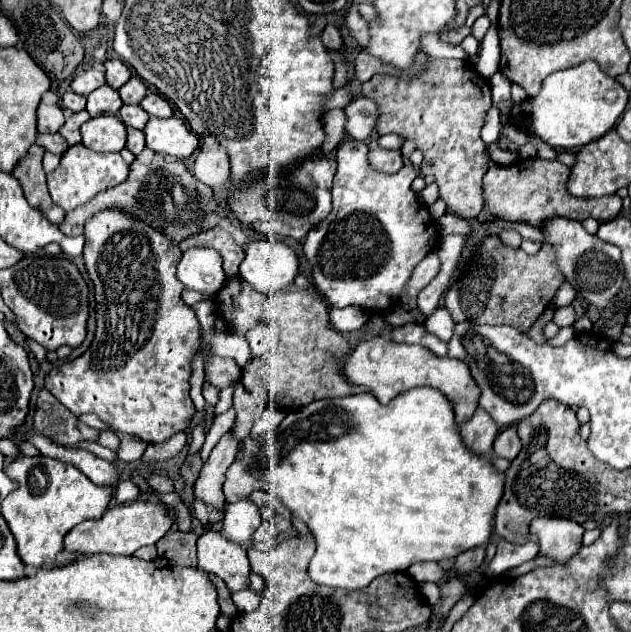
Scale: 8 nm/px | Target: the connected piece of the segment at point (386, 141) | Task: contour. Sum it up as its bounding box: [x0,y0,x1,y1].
[378,134,404,150]

